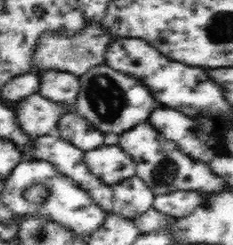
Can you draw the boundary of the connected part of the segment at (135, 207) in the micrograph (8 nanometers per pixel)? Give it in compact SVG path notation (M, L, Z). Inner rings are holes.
M137 175L111 186L111 188L114 193L111 213L134 220L135 217L153 207L155 195Z

